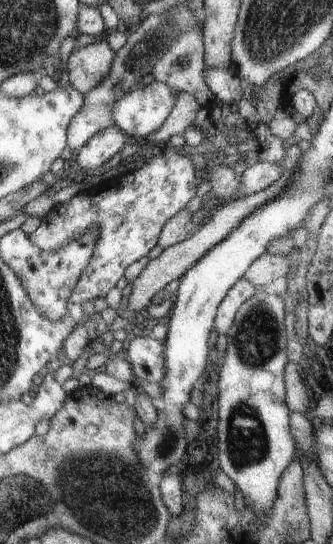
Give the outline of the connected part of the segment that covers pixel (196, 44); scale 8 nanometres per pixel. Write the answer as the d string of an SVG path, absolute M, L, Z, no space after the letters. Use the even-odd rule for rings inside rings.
M198 24L196 28L190 28L188 32L182 32L180 36L176 35L176 40L172 40L172 44L166 48L166 52L160 55L160 58L154 62L152 74L156 81L168 84L170 88L174 88L178 92L188 92L199 98L199 104L202 107L215 107L216 96L208 88L206 80L204 80L204 35L203 24Z

